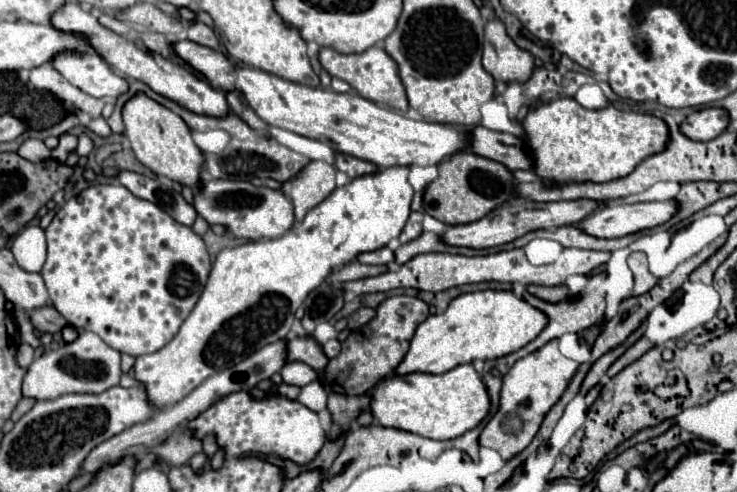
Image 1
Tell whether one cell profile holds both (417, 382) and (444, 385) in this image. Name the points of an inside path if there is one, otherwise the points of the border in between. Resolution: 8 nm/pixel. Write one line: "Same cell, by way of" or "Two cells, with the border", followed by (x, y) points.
Same cell, by way of (430, 380)

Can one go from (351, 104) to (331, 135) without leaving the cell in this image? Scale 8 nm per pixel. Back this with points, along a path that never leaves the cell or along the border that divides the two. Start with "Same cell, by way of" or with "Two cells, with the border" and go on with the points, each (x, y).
Same cell, by way of (328, 112)

